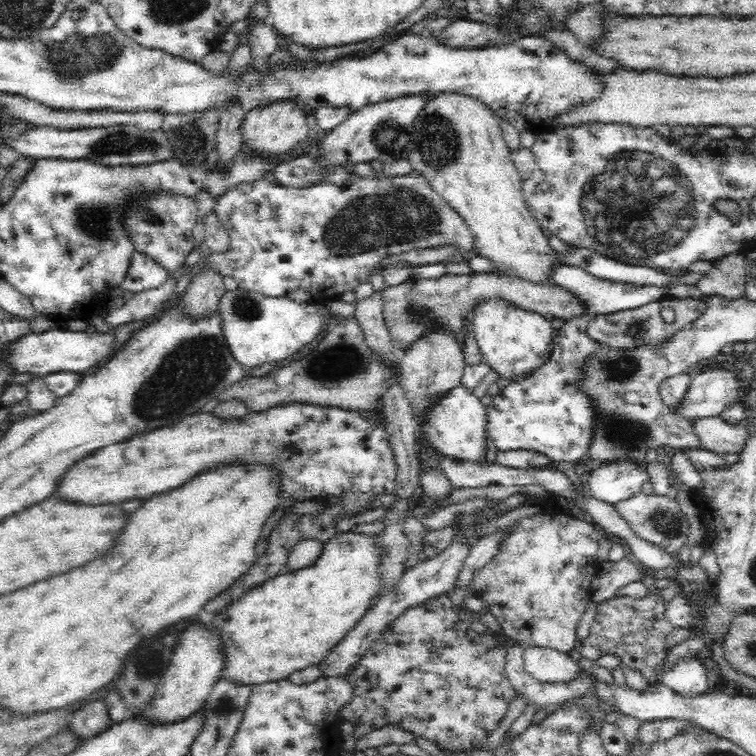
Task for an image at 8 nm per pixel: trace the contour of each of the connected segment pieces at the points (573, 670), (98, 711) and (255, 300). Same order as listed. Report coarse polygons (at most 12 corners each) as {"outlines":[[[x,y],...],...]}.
{"outlines":[[[523,647],[525,669],[542,683],[569,681],[580,666],[567,653]],[[103,699],[72,714],[68,730],[81,742],[112,724]],[[237,287],[222,336],[248,372],[312,342],[320,304]]]}

